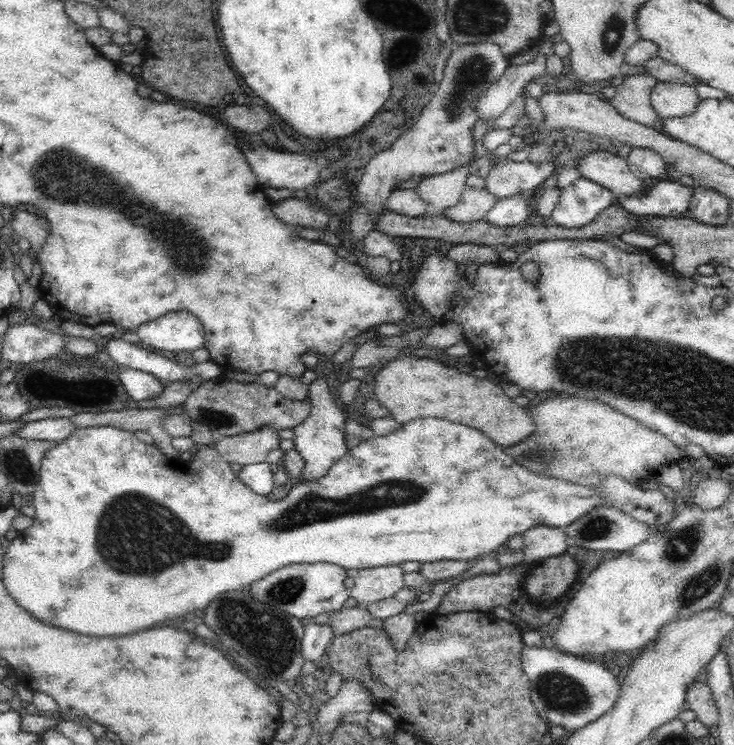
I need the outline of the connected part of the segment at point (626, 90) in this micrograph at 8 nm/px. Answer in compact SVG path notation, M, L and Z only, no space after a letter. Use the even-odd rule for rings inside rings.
M650 75L626 76L621 85L616 86L616 92L609 103L624 117L653 127L658 120L650 100L652 87L659 80Z

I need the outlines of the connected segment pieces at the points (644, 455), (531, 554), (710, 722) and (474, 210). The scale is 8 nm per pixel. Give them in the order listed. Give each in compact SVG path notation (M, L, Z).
M557 396L545 399L528 413L535 424L534 432L503 451L538 476L596 486L614 472L614 476L637 484L656 478L661 465L687 456L685 449L666 440L663 434L650 434L650 428L622 416L622 412L614 412L598 400Z
M538 526L524 532L522 551L526 563L534 563L540 558L558 556L566 550L567 535L560 528Z
M694 679L686 691L686 707L695 712L697 720L704 726L715 729L718 720L718 709L710 687L703 679Z
M466 187L460 200L442 213L454 222L476 222L484 219L496 203L497 198L487 188Z

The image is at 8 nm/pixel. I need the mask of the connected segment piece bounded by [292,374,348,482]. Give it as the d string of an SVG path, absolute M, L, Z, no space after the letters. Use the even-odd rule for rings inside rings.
M326 374L317 375L317 378L309 384L309 398L311 411L298 426L295 426L292 440L294 450L302 455L304 463L304 472L300 476L307 482L312 482L324 478L336 461L346 454L348 448L345 443L346 418L330 395Z

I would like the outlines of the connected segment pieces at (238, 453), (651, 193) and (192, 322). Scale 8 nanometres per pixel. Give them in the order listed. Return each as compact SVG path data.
M266 425L252 432L218 437L215 447L226 462L244 467L246 464L264 462L270 450L278 448L280 442L278 431Z
M660 181L649 188L641 197L625 197L620 206L624 211L638 217L679 217L688 211L694 187L680 182Z
M174 311L141 324L139 340L158 350L191 352L204 347L202 323L188 311Z

